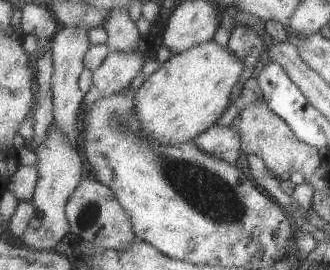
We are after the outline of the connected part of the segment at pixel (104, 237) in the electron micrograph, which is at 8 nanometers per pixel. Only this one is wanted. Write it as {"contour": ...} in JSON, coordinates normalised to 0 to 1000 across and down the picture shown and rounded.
{"contour":[[[255,663],[218,715],[200,793],[227,870],[324,922],[376,926],[415,889],[406,826],[342,700],[294,663]]]}

